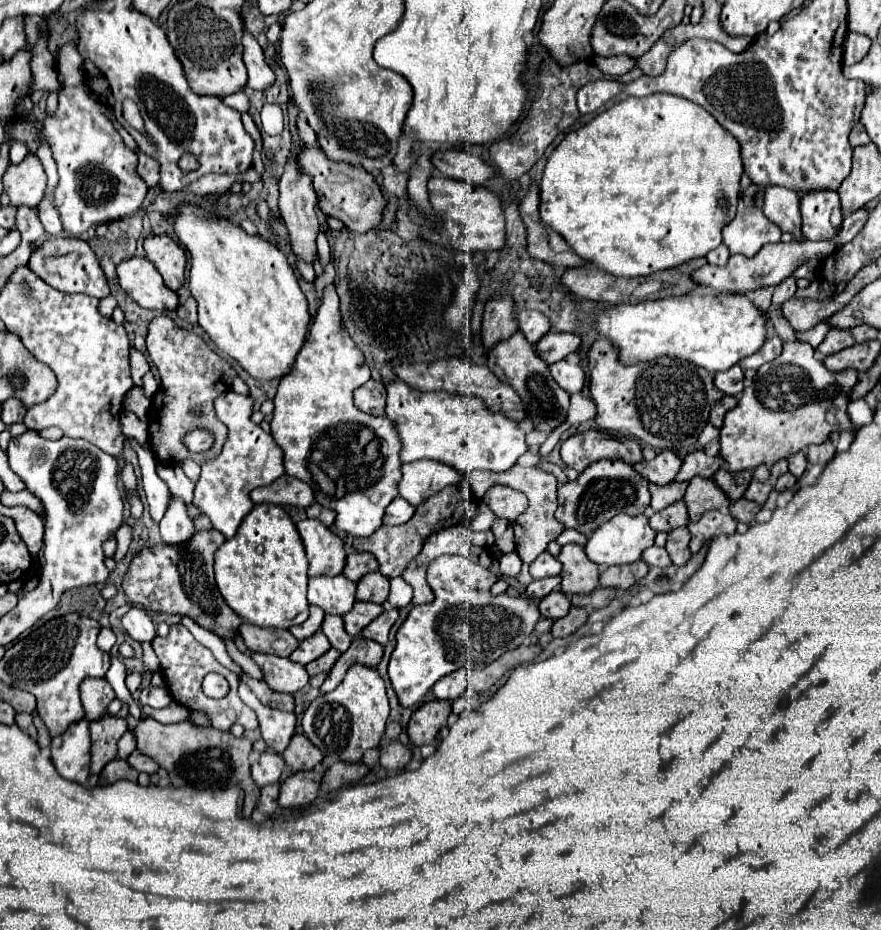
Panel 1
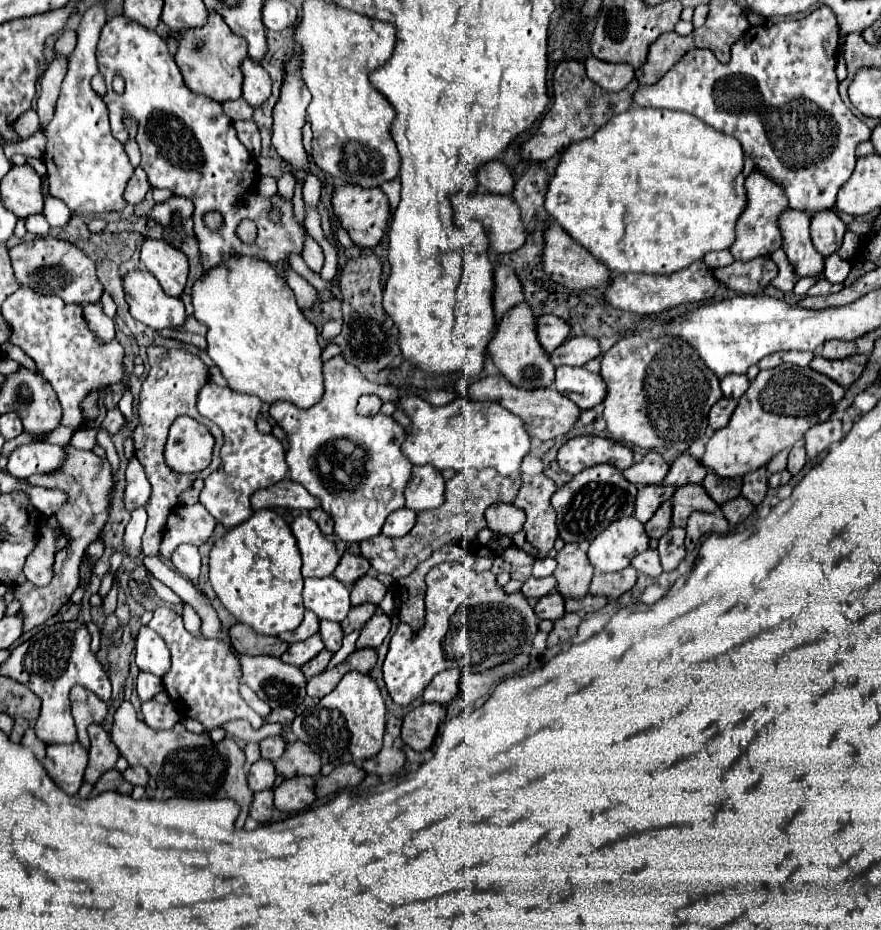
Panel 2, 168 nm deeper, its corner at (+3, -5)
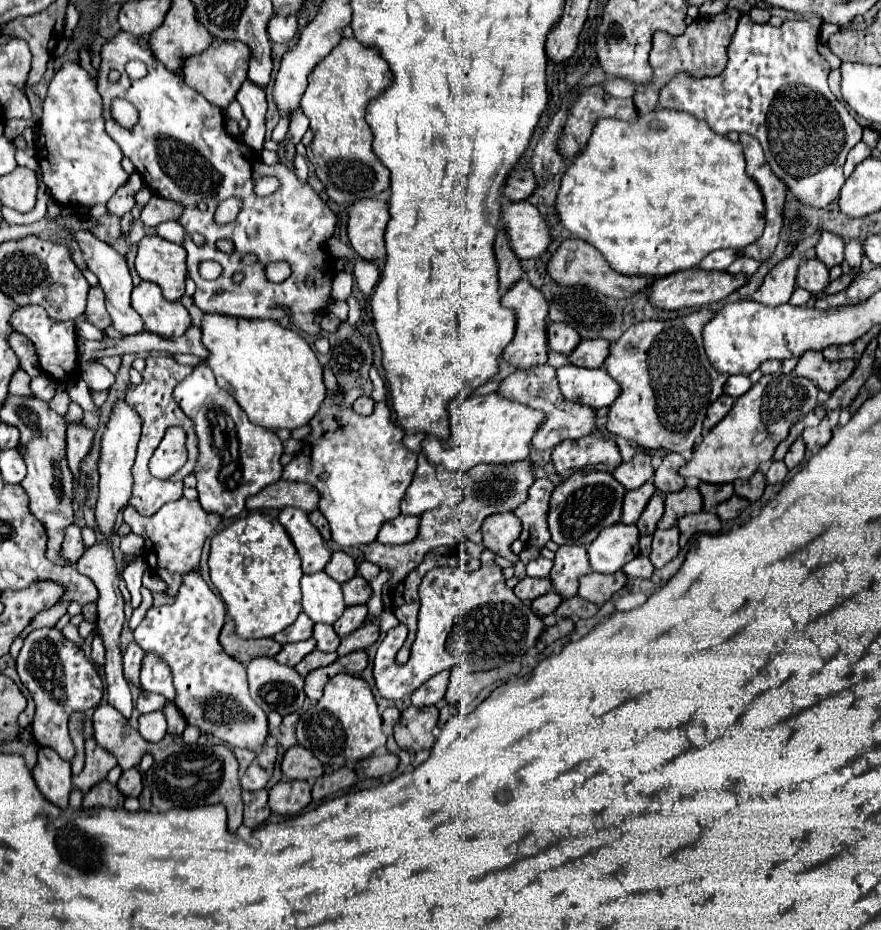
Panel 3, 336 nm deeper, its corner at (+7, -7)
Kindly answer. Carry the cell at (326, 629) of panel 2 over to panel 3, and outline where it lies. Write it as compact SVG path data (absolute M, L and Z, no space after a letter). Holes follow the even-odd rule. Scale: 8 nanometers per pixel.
M317 623L313 627L313 637L317 641L319 651L335 651L341 641L341 637L335 633L333 625L323 625L323 623Z

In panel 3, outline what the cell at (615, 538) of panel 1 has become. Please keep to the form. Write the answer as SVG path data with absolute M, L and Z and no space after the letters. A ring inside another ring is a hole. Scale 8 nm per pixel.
M615 523L605 527L589 545L589 563L597 573L615 573L639 553L639 531L635 525Z

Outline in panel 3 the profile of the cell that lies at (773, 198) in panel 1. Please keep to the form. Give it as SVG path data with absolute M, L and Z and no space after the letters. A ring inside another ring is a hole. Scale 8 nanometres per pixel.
M807 259L797 271L797 285L817 297L829 285L829 269L819 259Z

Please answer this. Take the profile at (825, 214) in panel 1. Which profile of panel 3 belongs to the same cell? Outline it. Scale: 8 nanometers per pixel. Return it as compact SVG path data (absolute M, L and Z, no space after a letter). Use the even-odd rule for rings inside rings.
M823 231L821 241L815 247L815 253L817 253L817 259L823 261L827 269L831 269L843 263L843 249L845 249L845 243L839 235L833 235L831 231Z

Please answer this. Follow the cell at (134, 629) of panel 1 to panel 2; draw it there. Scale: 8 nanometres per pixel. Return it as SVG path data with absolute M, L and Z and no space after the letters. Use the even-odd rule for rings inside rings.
M147 625L139 627L137 639L135 639L135 663L141 671L149 671L157 677L161 677L163 671L167 671L169 667L167 645Z

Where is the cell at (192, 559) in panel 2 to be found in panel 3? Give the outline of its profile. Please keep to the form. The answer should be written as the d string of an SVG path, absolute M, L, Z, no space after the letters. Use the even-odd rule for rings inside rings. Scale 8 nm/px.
M185 573L173 605L151 607L135 629L135 641L149 653L157 653L171 667L177 689L177 709L189 725L233 747L259 751L269 735L265 711L251 699L245 667L223 653L219 631L225 621L225 603L211 591L199 573Z

